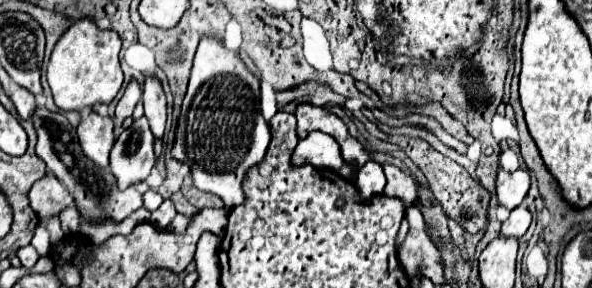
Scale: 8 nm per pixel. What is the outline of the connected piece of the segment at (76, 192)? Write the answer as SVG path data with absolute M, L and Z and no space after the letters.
M39 107L33 113L31 121L33 121L37 137L39 137L37 149L35 149L37 157L45 161L47 173L55 175L67 187L67 191L73 195L79 215L85 221L89 221L89 223L103 223L103 221L121 223L127 215L131 215L133 211L143 207L143 197L135 189L135 185L127 187L125 191L119 191L115 177L111 175L109 169L95 167L95 163L91 163L91 161L89 161L89 169L87 169L87 157L83 155L83 151L79 147L77 133L61 113L49 113L45 107Z

